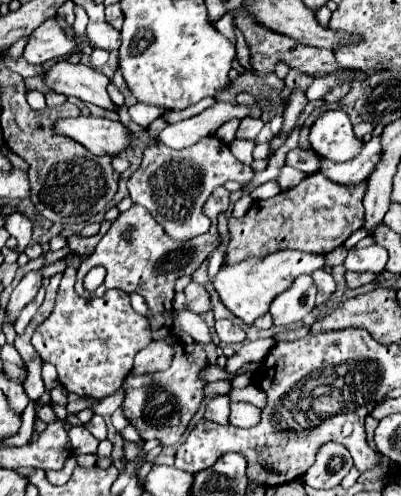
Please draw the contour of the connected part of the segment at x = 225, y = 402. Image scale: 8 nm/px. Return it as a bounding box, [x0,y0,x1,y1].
[204,396,230,424]

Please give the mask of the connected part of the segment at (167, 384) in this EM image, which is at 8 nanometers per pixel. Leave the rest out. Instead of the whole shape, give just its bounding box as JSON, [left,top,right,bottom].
[124,342,208,446]

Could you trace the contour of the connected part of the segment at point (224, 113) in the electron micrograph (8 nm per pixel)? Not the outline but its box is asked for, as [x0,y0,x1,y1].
[158,102,250,148]

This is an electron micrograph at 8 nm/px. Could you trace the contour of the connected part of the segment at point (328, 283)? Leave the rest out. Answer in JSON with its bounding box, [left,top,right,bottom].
[310,270,336,306]

